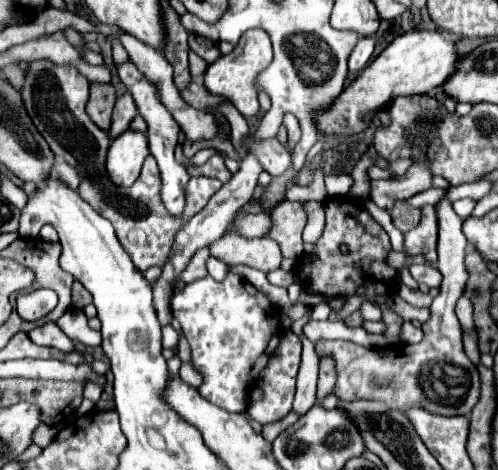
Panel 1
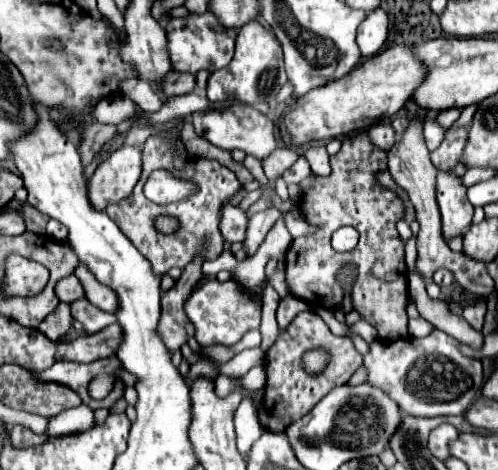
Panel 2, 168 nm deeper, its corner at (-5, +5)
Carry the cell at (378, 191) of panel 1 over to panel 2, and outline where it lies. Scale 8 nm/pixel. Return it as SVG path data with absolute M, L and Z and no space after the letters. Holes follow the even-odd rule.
M468 125L464 127L450 127L444 135L442 145L430 155L434 167L438 169L452 169L460 161L464 147L468 141Z

